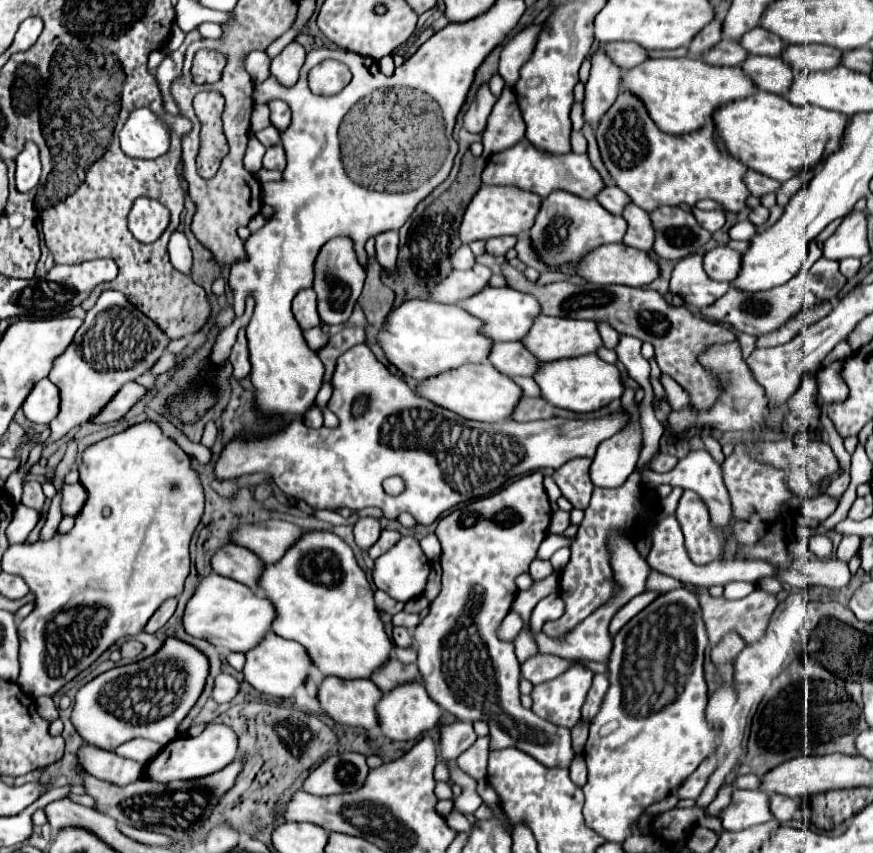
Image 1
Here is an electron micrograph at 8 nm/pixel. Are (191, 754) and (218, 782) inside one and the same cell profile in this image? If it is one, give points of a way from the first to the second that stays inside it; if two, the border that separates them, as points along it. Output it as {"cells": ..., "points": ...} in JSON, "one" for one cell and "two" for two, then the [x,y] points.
{"cells":"two","points":[[143,780],[167,784],[175,781],[202,779],[217,773],[217,771],[221,771],[221,769],[224,769],[238,758]]}

